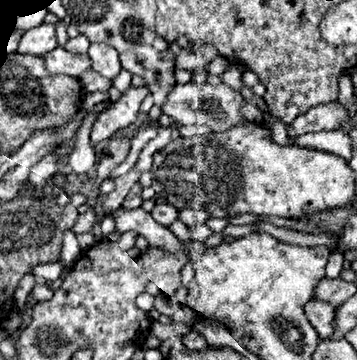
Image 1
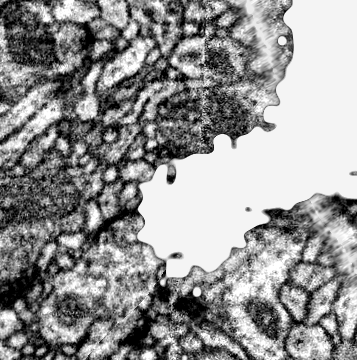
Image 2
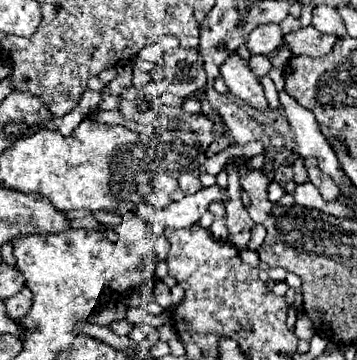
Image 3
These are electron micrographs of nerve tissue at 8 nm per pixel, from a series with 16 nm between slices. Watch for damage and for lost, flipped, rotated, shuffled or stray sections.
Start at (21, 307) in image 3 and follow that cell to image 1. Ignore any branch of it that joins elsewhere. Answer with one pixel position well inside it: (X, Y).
(319, 314)

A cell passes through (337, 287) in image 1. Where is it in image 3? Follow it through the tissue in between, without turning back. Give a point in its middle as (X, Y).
(5, 281)

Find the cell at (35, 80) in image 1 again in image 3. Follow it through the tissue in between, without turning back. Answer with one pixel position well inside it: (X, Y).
(348, 90)

